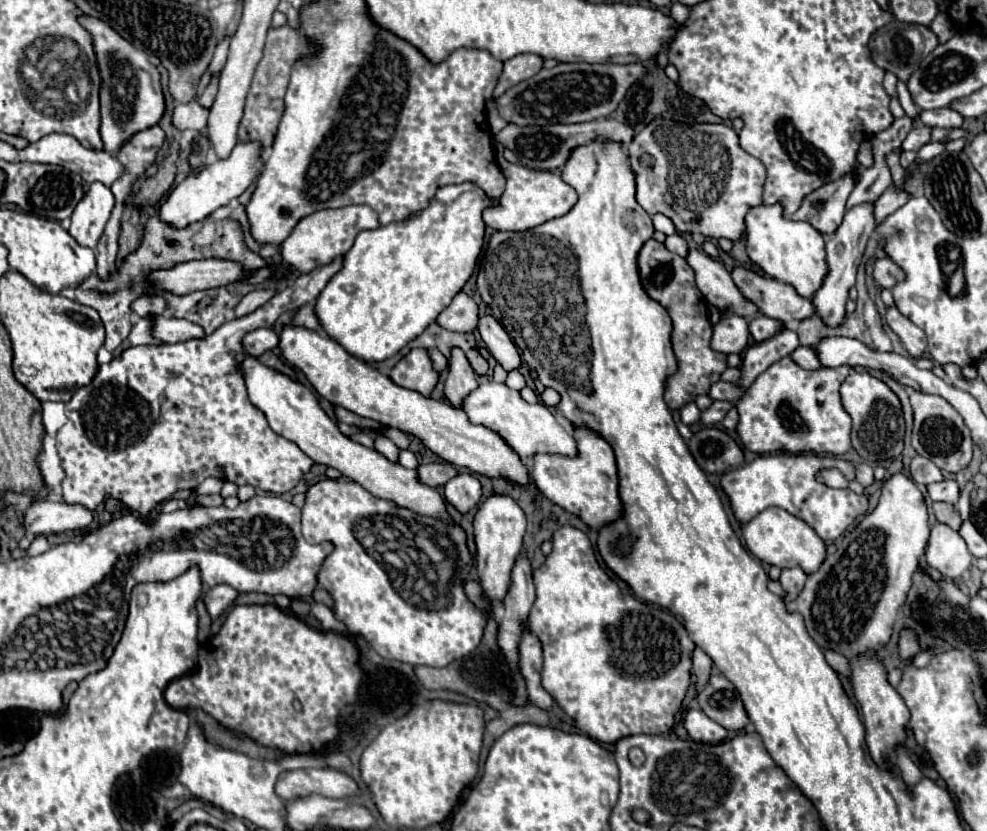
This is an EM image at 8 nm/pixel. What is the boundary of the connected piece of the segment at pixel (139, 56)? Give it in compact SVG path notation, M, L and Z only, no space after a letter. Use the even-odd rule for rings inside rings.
M82 18L84 28L94 38L94 50L98 56L100 72L102 72L102 88L100 88L100 114L102 114L102 142L104 150L116 154L136 132L144 128L152 128L164 116L164 94L156 74L150 74L148 56L136 50L128 40L124 40L118 32L114 32L108 24L96 18Z

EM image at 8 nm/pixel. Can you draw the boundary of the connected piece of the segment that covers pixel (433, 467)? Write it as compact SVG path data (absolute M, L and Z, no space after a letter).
M432 462L432 464L426 464L426 466L418 466L418 474L420 474L420 480L426 482L428 486L442 486L446 484L452 476L456 476L456 468L452 464L446 464L446 462Z

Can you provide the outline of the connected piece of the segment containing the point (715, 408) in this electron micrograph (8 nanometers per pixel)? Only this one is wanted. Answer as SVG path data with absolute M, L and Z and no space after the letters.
M714 402L706 412L702 412L702 422L704 424L708 424L708 426L712 426L712 424L718 424L718 422L722 422L722 418L726 416L726 412L732 408L732 404L730 402Z

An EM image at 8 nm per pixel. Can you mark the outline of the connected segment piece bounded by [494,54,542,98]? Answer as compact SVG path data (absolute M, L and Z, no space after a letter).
M520 54L504 62L502 74L498 78L498 84L494 88L494 98L502 96L506 90L516 86L522 80L532 78L542 68L542 58L536 54Z

